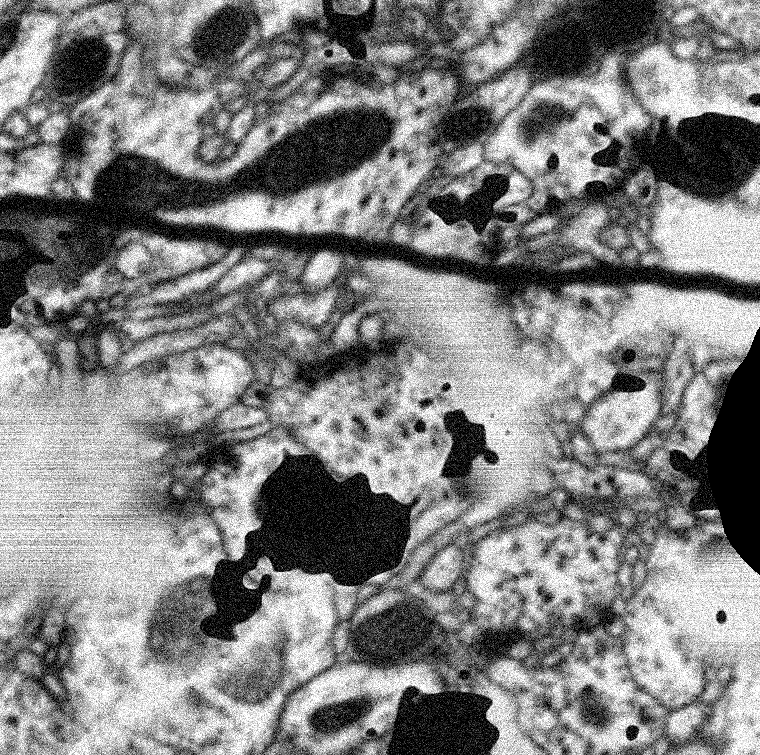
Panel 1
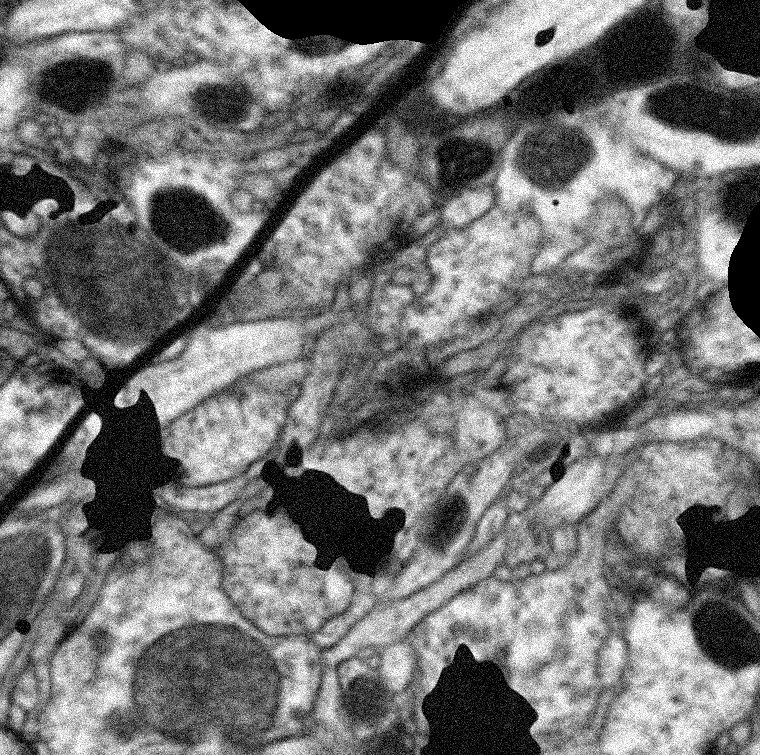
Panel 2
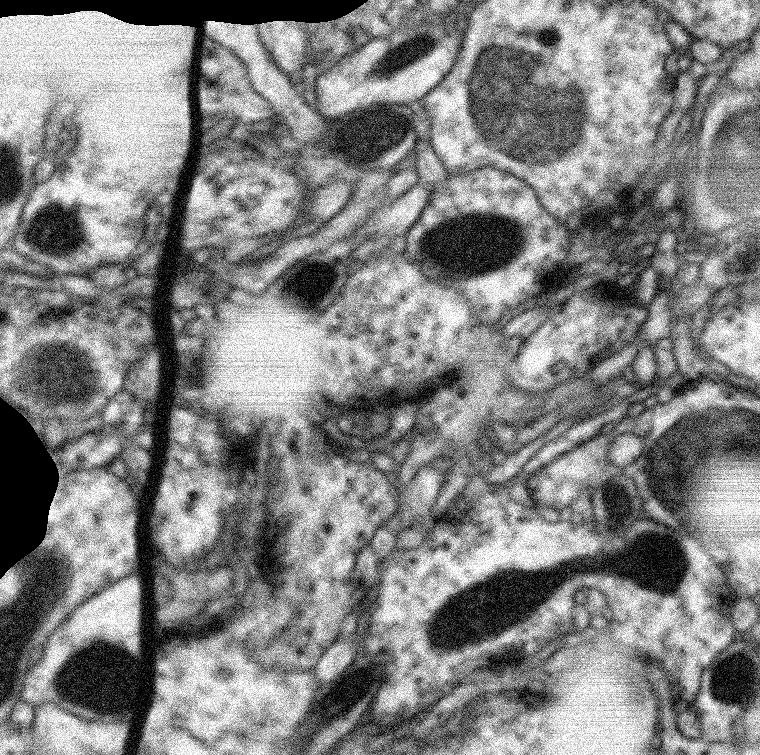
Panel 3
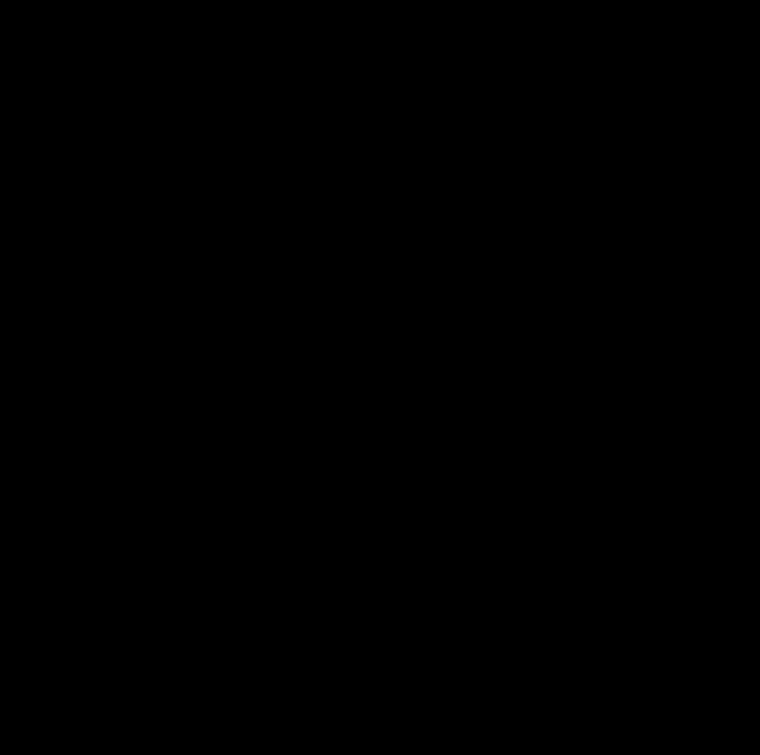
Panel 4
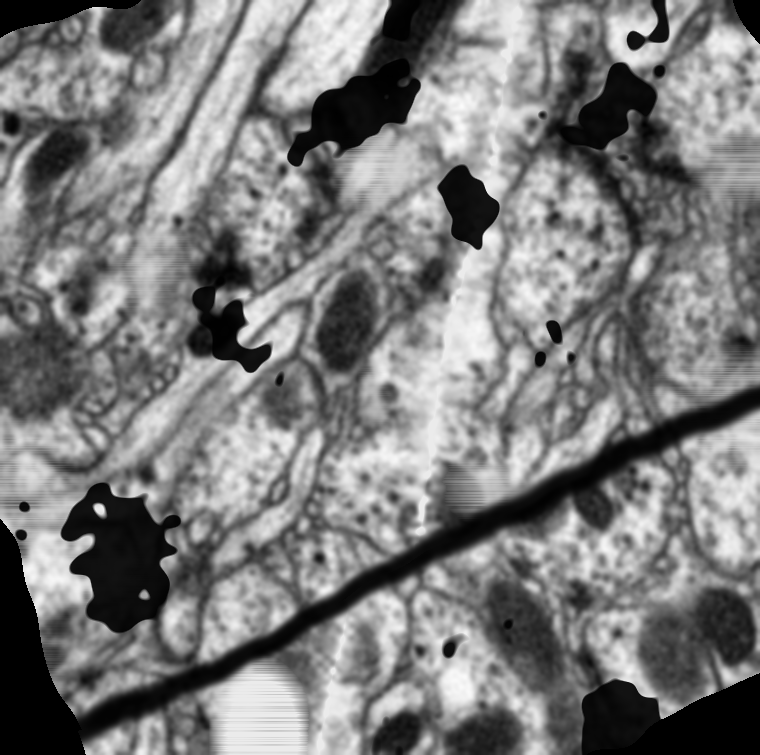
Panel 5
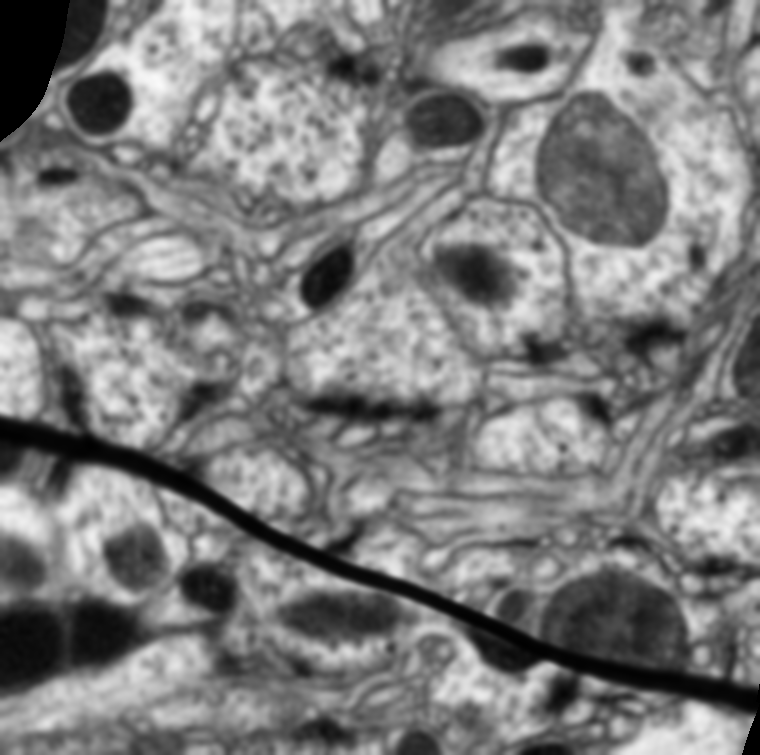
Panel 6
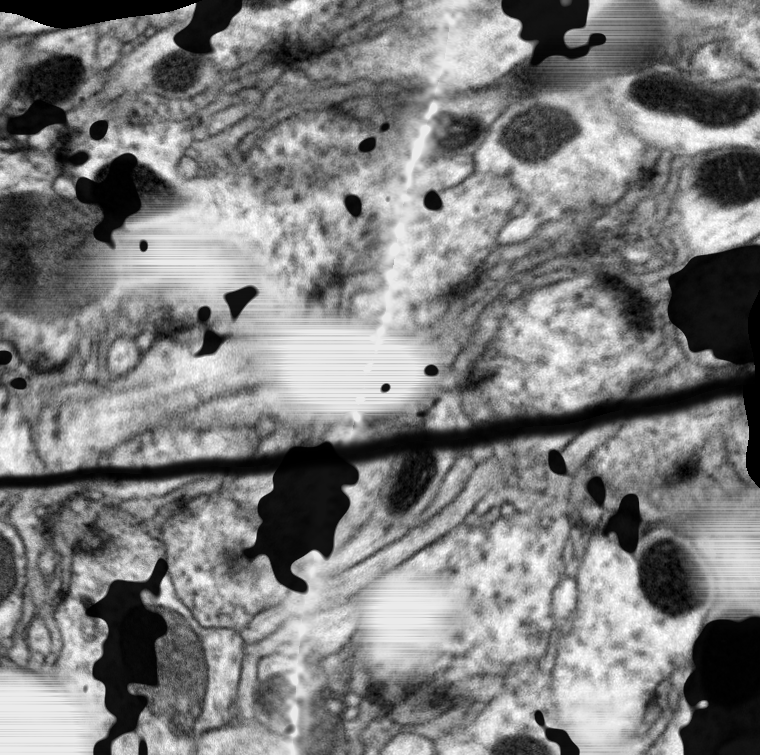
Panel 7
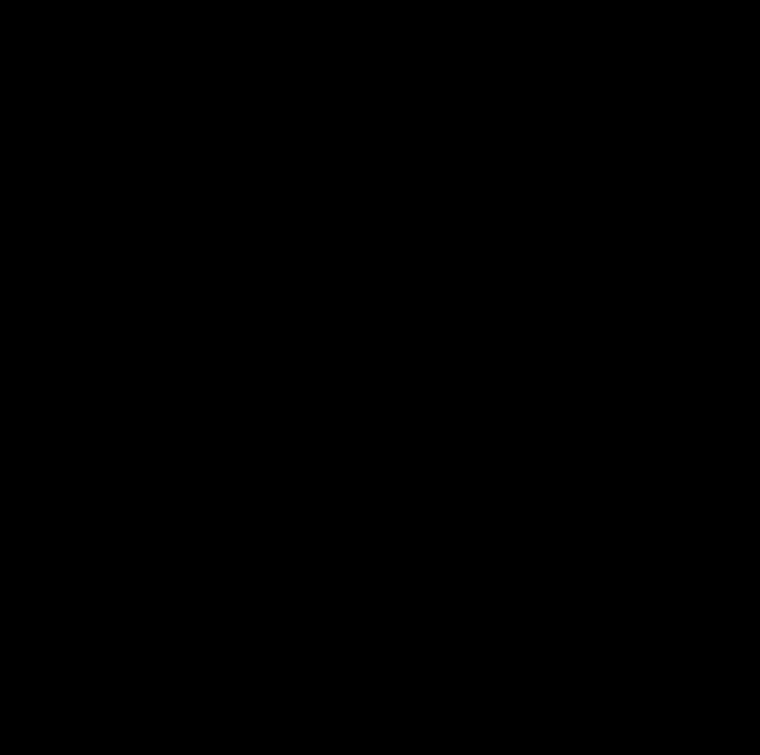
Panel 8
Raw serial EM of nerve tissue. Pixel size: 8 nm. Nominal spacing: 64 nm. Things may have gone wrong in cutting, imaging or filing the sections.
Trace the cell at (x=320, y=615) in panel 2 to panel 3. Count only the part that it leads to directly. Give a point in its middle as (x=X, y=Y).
(x=485, y=236)

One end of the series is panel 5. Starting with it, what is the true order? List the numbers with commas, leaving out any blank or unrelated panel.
5, 2, 7, 6, 1, 3

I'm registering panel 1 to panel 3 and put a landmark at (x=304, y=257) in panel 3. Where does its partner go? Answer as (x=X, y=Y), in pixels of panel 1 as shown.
(x=475, y=504)

